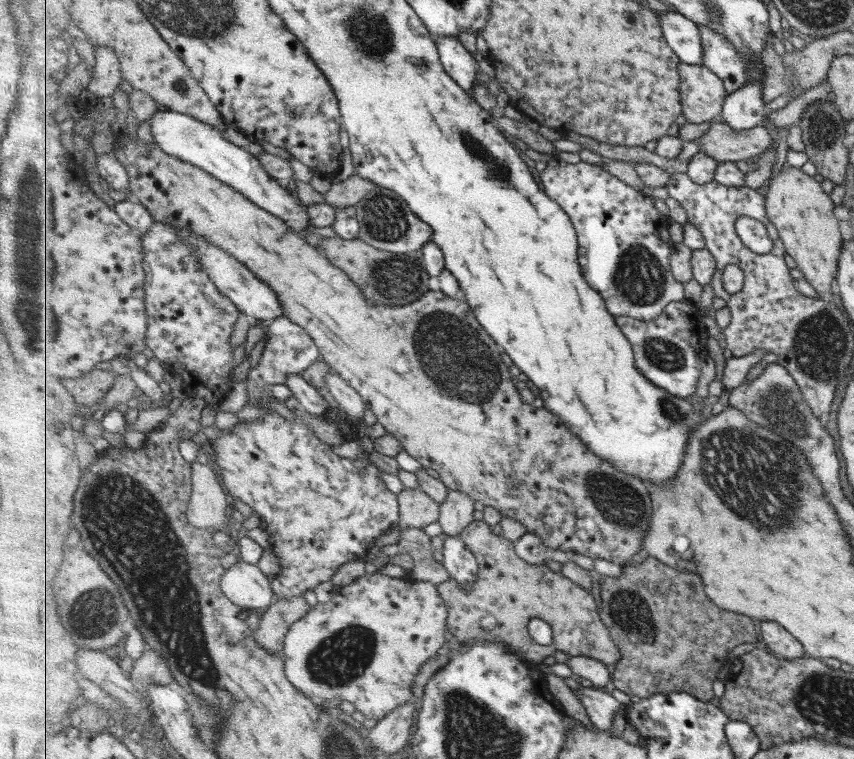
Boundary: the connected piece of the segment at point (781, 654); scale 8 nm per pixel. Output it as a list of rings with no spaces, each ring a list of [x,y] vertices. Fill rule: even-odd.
[[[763,621],[760,623],[763,641],[777,657],[781,659],[797,660],[805,656],[803,643],[791,632],[783,628],[781,623],[775,621]]]

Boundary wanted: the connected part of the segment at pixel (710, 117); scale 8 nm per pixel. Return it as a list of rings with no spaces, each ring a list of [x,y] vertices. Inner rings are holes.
[[[681,63],[683,114],[687,122],[704,124],[722,117],[729,94],[722,77],[704,64]]]

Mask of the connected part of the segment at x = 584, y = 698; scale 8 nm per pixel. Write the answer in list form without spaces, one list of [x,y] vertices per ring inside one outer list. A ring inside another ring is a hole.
[[[580,687],[574,691],[584,708],[587,708],[589,719],[600,730],[609,732],[613,728],[613,720],[620,710],[626,711],[627,704],[619,702],[610,689]]]

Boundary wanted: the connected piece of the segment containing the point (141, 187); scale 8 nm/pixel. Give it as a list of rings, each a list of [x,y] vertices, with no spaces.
[[[131,138],[131,140],[127,139],[127,143],[125,143],[123,147],[114,146],[113,151],[115,152],[115,156],[118,159],[118,162],[121,162],[121,165],[127,170],[127,173],[129,174],[130,190],[133,193],[135,199],[137,199],[137,201],[143,204],[143,206],[146,206],[149,209],[149,212],[153,214],[153,218],[155,218],[155,221],[172,225],[173,227],[179,226],[179,228],[191,228],[193,233],[196,233],[205,241],[209,241],[210,244],[217,245],[219,246],[219,248],[223,248],[225,252],[229,252],[231,256],[235,256],[237,260],[241,260],[243,264],[245,264],[247,268],[250,268],[251,272],[254,272],[262,281],[266,281],[267,284],[270,284],[271,288],[274,288],[275,292],[279,295],[279,301],[281,301],[283,309],[285,309],[285,316],[290,317],[292,321],[295,321],[295,324],[299,324],[299,326],[307,329],[307,332],[310,332],[311,338],[313,338],[315,344],[319,347],[321,359],[327,361],[327,363],[331,365],[331,368],[335,370],[335,372],[337,372],[343,379],[345,379],[356,391],[359,391],[359,394],[363,397],[367,408],[369,408],[375,414],[377,421],[387,430],[387,432],[397,437],[397,440],[400,442],[402,448],[410,456],[415,458],[423,467],[432,468],[433,470],[435,470],[439,475],[439,479],[441,479],[448,487],[450,487],[450,490],[458,490],[464,492],[465,494],[471,496],[471,498],[474,498],[475,500],[483,503],[484,506],[492,506],[497,508],[497,510],[499,510],[501,514],[513,518],[524,524],[527,532],[539,535],[543,539],[544,544],[551,547],[552,549],[561,549],[562,551],[565,551],[569,554],[579,553],[589,558],[597,557],[603,558],[608,561],[611,560],[611,562],[621,567],[633,564],[633,562],[628,563],[629,560],[631,560],[631,558],[633,558],[633,556],[635,556],[637,552],[641,552],[641,549],[645,550],[645,548],[643,548],[643,539],[647,538],[647,531],[649,531],[649,527],[651,527],[651,514],[653,514],[653,511],[655,511],[655,504],[649,486],[646,485],[645,482],[643,482],[643,480],[639,478],[639,476],[631,476],[631,474],[619,472],[619,470],[615,468],[615,464],[611,464],[611,462],[603,460],[601,456],[595,456],[595,452],[591,452],[591,448],[587,448],[585,442],[583,442],[583,438],[577,437],[577,434],[575,434],[575,432],[571,432],[571,428],[567,428],[567,424],[564,424],[564,421],[560,416],[557,416],[557,414],[551,412],[549,409],[538,407],[536,408],[535,406],[532,406],[531,403],[527,404],[521,400],[520,390],[518,390],[517,386],[513,384],[513,380],[511,380],[511,372],[509,372],[507,364],[505,364],[505,362],[501,360],[502,350],[500,346],[496,343],[496,340],[490,335],[490,333],[487,332],[486,328],[478,321],[478,317],[476,316],[474,309],[471,308],[471,305],[468,303],[468,301],[457,300],[454,297],[447,296],[447,293],[439,289],[436,291],[431,290],[429,292],[426,292],[426,294],[423,295],[419,300],[416,300],[411,304],[406,304],[402,307],[398,307],[395,305],[384,305],[381,303],[375,304],[375,302],[371,302],[369,299],[367,299],[367,297],[363,294],[362,289],[360,289],[358,285],[356,285],[354,281],[351,280],[351,277],[342,268],[335,266],[321,250],[317,249],[313,245],[309,245],[298,233],[295,233],[294,230],[290,228],[289,224],[287,224],[285,220],[279,218],[278,216],[275,216],[275,214],[271,214],[271,212],[267,212],[267,209],[261,208],[261,206],[255,204],[254,201],[249,200],[249,198],[247,198],[247,196],[242,192],[239,192],[238,189],[233,188],[231,185],[224,183],[222,180],[213,177],[210,173],[203,171],[197,166],[188,164],[186,161],[180,160],[176,156],[171,156],[170,153],[165,152],[155,141],[149,143],[143,142],[143,140],[139,140],[139,138],[136,138],[136,140],[133,140],[133,138]]]

